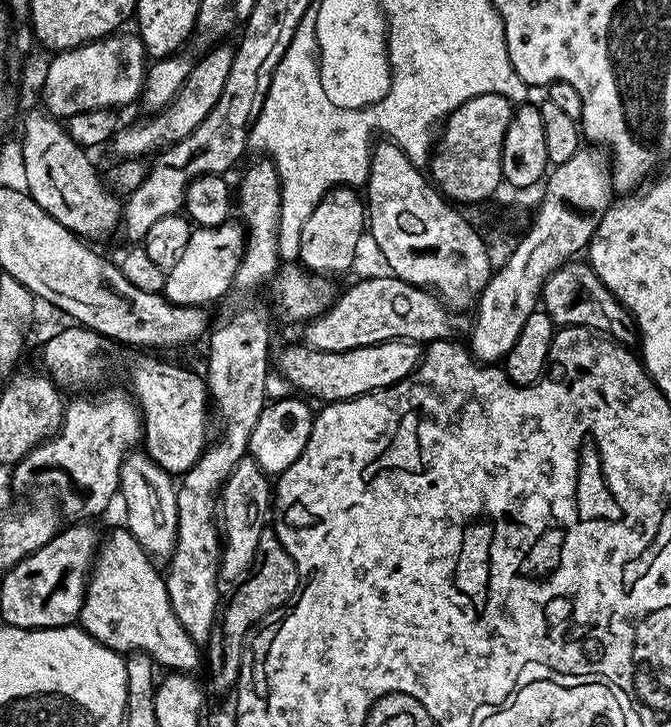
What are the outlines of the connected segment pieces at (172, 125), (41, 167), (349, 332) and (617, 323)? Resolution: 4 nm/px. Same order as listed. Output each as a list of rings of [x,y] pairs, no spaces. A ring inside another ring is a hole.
[[[220,42],[208,49],[193,63],[186,82],[178,90],[178,94],[161,112],[149,115],[141,124],[132,124],[129,128],[121,127],[113,135],[110,148],[120,158],[148,158],[159,153],[169,144],[176,144],[191,134],[198,125],[214,110],[214,102],[218,102],[222,89],[226,87],[226,78],[230,74],[230,66],[234,63],[234,48],[231,43]]]
[[[39,111],[25,118],[24,134],[19,137],[26,164],[27,193],[46,214],[77,236],[92,241],[110,235],[122,224],[121,201],[116,194],[109,192],[101,173],[98,170],[96,173],[88,157],[91,155],[70,138],[65,125],[47,111]]]
[[[396,276],[357,279],[341,291],[335,304],[320,316],[303,325],[303,343],[323,352],[345,352],[387,340],[414,340],[431,342],[455,337],[459,315],[453,314],[441,297],[427,288],[407,284]]]
[[[569,262],[550,274],[544,283],[542,308],[552,319],[553,325],[562,328],[589,328],[591,332],[625,346],[637,343],[636,321],[617,302],[616,296],[600,281],[598,274],[594,274],[591,264],[587,262]]]

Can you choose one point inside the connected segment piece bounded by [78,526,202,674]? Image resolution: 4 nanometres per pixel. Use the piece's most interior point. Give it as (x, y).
(126, 608)

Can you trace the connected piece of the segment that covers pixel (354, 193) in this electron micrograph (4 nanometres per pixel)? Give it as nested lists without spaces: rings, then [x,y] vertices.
[[[334,187],[318,202],[302,228],[299,263],[317,276],[336,278],[354,262],[358,238],[366,232],[366,204],[355,187]]]

